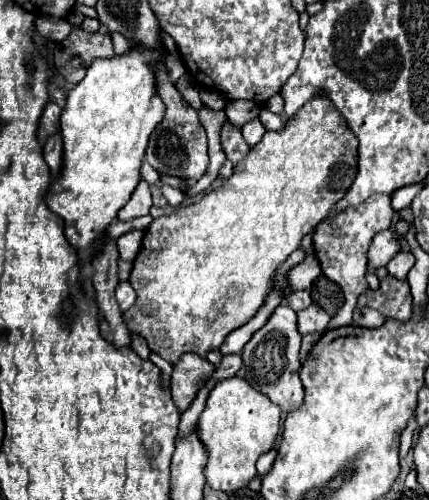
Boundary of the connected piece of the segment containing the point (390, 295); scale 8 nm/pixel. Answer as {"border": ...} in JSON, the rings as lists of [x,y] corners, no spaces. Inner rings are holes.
{"border":[[[387,275],[385,279],[381,279],[381,287],[377,291],[367,289],[359,297],[357,307],[371,307],[371,309],[381,311],[389,319],[407,321],[413,313],[413,299],[409,293],[409,283]]]}

